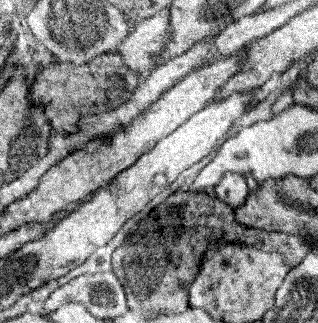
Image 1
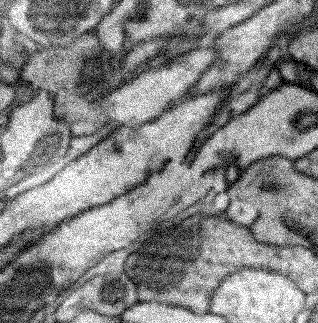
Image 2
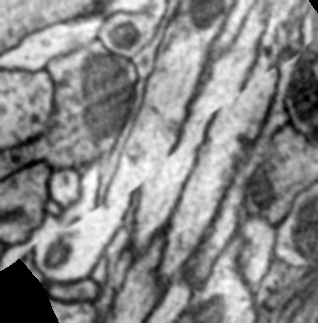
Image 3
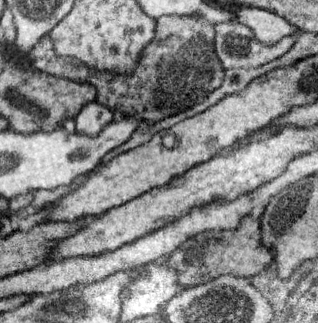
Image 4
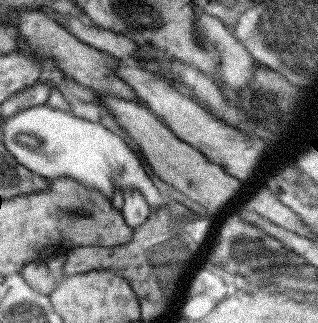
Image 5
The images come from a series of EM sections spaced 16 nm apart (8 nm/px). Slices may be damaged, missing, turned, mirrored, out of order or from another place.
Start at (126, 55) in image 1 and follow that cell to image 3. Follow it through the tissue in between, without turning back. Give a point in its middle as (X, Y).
(254, 261)

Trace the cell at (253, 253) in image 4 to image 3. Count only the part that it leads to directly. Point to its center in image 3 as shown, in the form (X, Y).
(296, 162)

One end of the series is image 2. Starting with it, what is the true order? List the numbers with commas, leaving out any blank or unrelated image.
2, 5, 3, 1, 4

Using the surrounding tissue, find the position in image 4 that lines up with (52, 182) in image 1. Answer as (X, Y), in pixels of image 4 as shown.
(273, 164)

